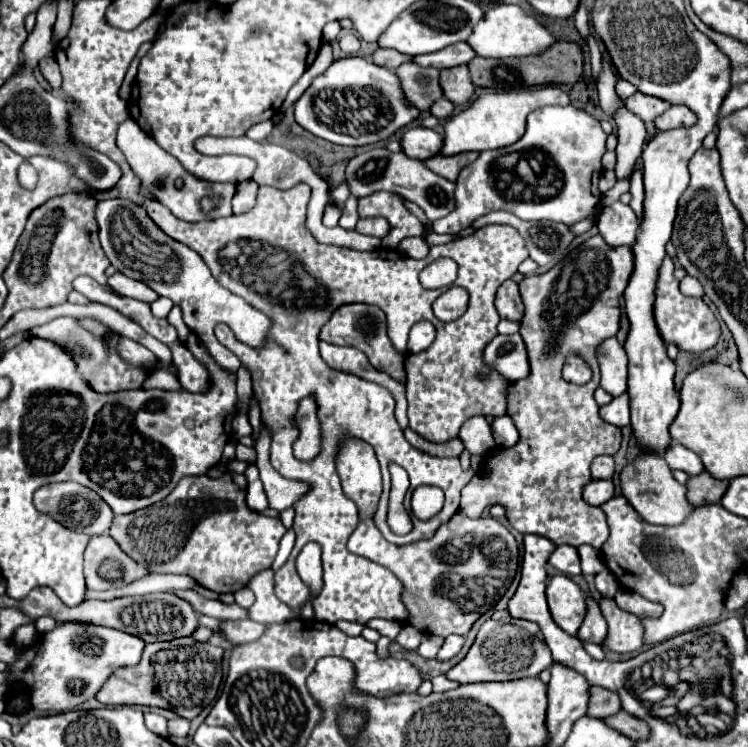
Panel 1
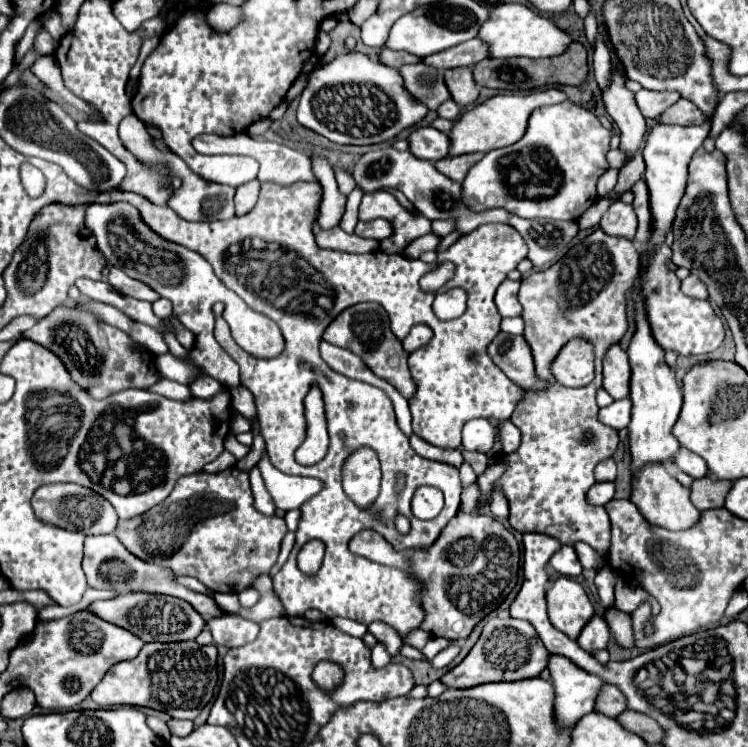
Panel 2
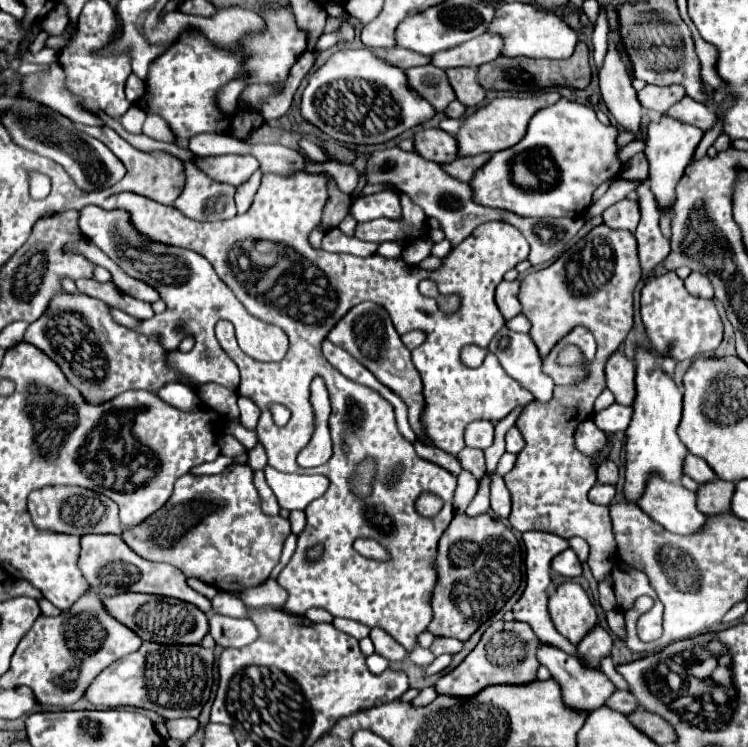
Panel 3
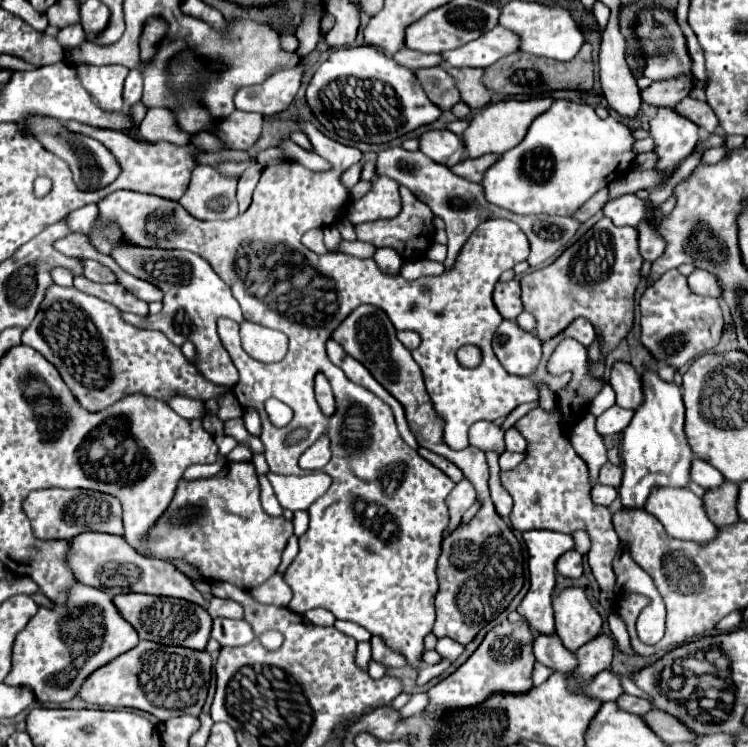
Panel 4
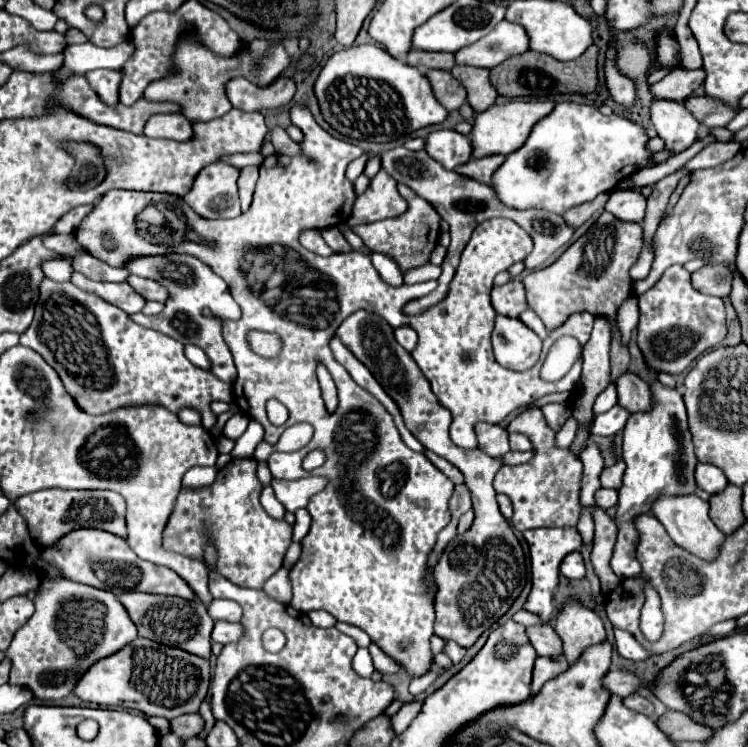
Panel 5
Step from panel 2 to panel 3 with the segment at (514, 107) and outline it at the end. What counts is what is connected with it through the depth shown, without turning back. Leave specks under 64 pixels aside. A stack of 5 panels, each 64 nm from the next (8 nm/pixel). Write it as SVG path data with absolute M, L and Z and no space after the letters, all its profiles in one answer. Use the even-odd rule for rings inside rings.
M540 90L540 92L534 92L534 96L506 96L506 98L492 100L490 104L478 108L474 114L464 118L464 124L456 136L458 148L460 148L458 154L460 156L476 156L482 152L494 154L494 152L512 148L514 144L518 144L524 138L530 118L538 110L552 106L556 100L560 100L560 94L556 94L554 90Z

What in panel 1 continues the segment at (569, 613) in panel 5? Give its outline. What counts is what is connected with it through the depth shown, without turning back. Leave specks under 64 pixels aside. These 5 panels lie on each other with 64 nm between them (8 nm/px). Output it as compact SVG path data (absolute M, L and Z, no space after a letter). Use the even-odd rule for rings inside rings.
M558 574L550 578L546 588L552 620L570 636L578 634L578 628L586 616L586 594L568 576Z

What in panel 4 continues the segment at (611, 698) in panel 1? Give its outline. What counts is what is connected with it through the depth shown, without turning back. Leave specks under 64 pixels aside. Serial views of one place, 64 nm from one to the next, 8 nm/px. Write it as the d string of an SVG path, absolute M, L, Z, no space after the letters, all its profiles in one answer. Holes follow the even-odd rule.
M622 694L618 700L618 706L626 712L632 712L632 714L648 714L652 710L652 704L648 700L642 700L642 698L636 698L636 696L630 696L630 694Z

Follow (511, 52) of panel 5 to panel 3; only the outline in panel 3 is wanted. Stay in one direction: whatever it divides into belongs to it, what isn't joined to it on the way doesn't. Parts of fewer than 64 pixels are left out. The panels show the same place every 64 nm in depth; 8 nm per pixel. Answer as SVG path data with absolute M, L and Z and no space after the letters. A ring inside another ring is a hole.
M484 32L482 36L468 40L452 50L444 50L432 56L432 64L446 70L456 66L482 66L486 62L496 60L502 54L504 42L500 36L492 32Z

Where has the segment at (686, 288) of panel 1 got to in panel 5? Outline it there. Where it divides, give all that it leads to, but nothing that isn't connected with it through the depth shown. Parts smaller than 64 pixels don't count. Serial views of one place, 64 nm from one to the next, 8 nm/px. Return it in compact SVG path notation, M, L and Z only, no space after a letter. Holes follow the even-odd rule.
M710 264L692 274L692 286L702 294L728 296L732 290L732 270L726 264Z

